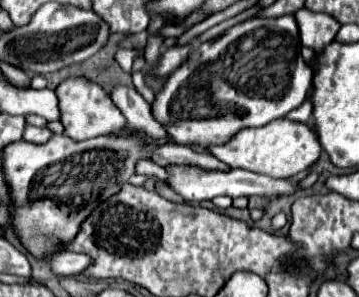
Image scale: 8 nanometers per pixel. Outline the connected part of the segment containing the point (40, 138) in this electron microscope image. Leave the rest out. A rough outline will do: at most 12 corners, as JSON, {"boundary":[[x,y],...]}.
{"boundary":[[29,125],[23,139],[45,143],[53,137],[51,129]]}

